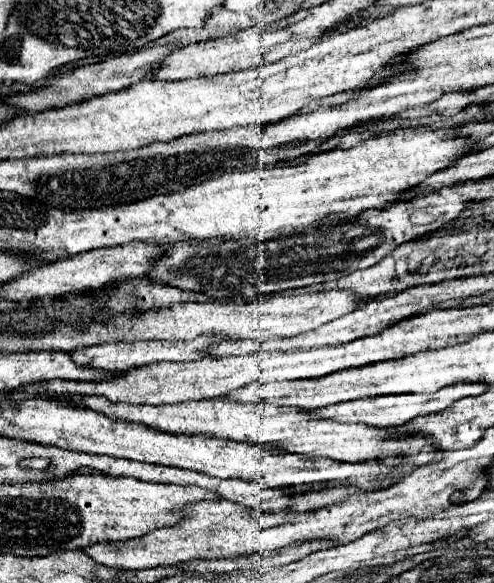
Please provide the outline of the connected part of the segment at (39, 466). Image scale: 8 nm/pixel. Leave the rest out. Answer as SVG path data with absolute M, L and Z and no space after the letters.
M23 458L21 462L19 462L19 466L21 468L27 468L27 470L49 470L49 466L51 466L51 460L47 460L47 458Z

